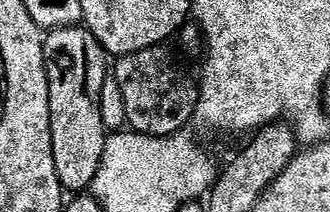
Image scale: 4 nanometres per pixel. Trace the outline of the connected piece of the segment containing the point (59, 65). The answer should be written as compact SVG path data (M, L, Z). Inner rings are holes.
M68 26L62 30L50 30L44 35L45 39L45 71L47 72L47 84L49 85L49 119L51 120L51 148L55 156L55 172L61 181L62 191L77 190L73 192L85 192L90 189L95 180L95 172L99 172L99 160L103 160L103 148L107 137L105 130L105 118L101 115L101 93L105 90L105 81L111 78L111 58L105 53L105 49L95 40L95 36L90 30L81 26Z

